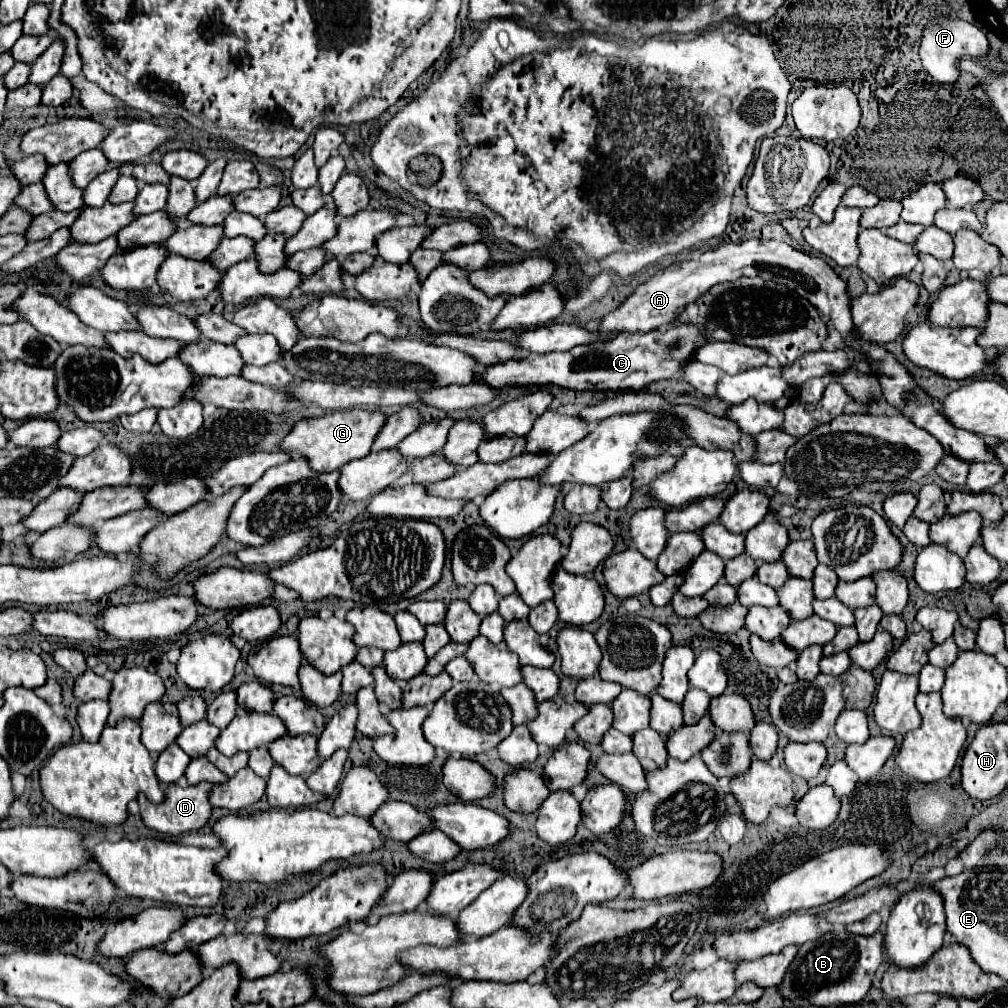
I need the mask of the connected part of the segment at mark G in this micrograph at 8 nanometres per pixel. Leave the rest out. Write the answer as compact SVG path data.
M363 408L335 410L319 418L305 418L295 424L295 428L285 436L279 448L287 452L303 452L309 458L309 466L317 472L333 472L345 466L347 462L363 458L371 452L373 438L377 436L377 430L381 430L381 426L385 424L385 418L387 416L381 410Z

